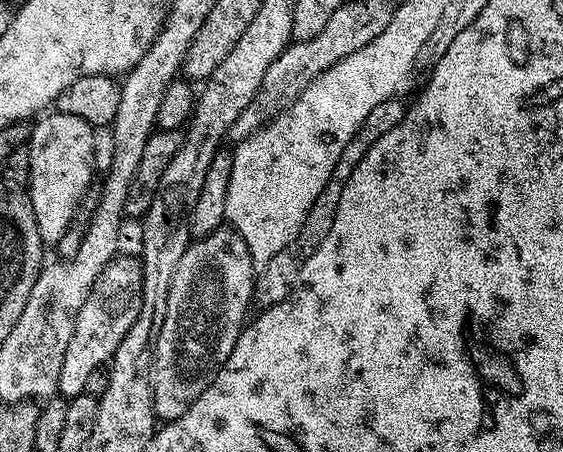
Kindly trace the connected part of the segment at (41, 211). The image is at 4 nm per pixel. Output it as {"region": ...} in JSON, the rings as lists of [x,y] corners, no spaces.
{"region":[[[59,112],[45,113],[40,120],[37,126],[31,127],[30,141],[26,146],[30,156],[26,193],[34,208],[40,239],[46,244],[56,244],[77,217],[79,210],[76,209],[92,182],[95,149],[86,120]]]}

